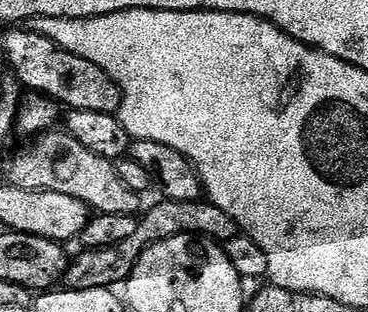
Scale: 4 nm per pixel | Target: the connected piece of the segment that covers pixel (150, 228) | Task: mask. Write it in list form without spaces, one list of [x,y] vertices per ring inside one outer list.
[[[161,199],[161,204],[156,204],[148,213],[145,211],[139,217],[140,225],[138,230],[134,230],[134,235],[126,238],[126,242],[118,242],[114,246],[106,246],[105,248],[89,248],[80,250],[77,256],[73,255],[68,261],[68,268],[64,272],[63,283],[74,290],[98,290],[99,288],[115,289],[116,284],[123,285],[132,277],[134,266],[138,262],[138,258],[150,246],[154,246],[163,240],[169,240],[175,236],[203,236],[209,240],[217,242],[227,242],[234,239],[238,235],[238,225],[230,218],[230,214],[226,214],[226,210],[218,210],[218,206],[209,204],[203,199],[199,200],[170,200]]]

